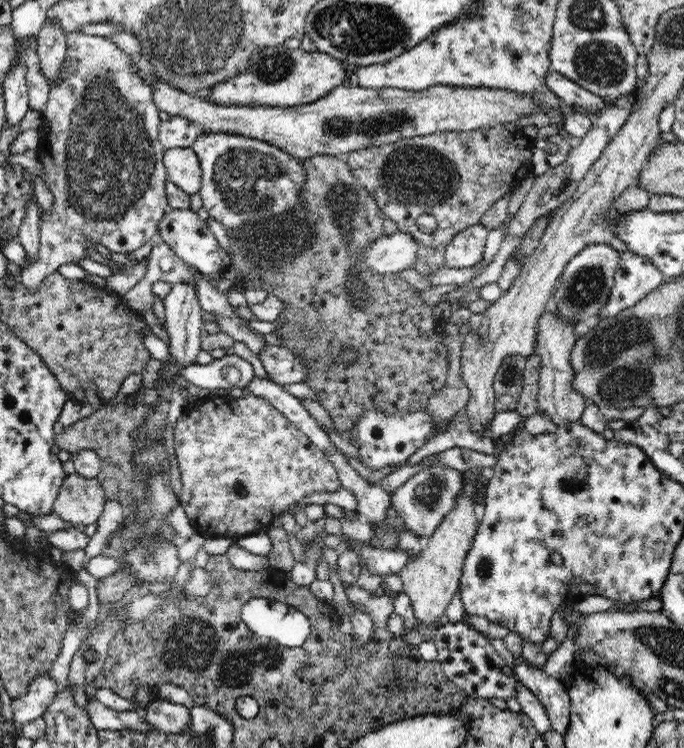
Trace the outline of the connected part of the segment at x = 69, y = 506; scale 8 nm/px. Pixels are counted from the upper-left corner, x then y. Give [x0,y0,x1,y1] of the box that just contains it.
[53,473,105,528]

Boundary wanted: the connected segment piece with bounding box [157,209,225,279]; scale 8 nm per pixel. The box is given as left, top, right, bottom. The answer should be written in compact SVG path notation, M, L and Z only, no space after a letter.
M172 209L164 217L160 218L158 225L157 239L166 242L174 250L178 258L182 258L186 264L194 267L205 277L212 279L212 274L220 272L225 267L218 240L210 231L206 221L202 220L197 212L193 212L191 209Z

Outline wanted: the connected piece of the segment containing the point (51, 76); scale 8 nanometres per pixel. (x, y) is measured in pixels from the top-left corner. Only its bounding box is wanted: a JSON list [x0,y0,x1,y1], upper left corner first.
[36,20,68,83]

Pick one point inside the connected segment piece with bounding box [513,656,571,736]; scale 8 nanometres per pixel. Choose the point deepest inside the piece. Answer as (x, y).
(552, 693)

